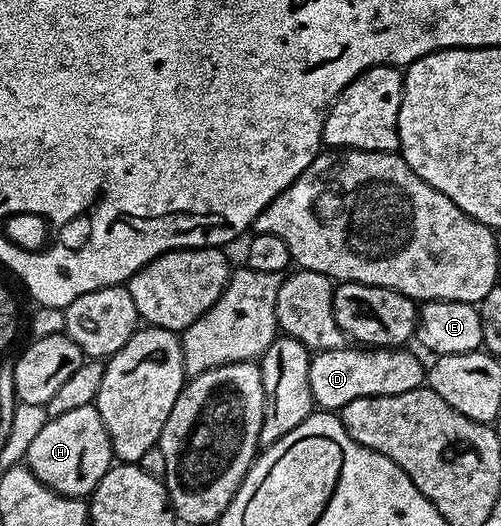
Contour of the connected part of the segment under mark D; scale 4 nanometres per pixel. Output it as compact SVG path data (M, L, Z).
M343 347L315 352L310 358L308 383L315 406L322 411L340 411L352 399L400 395L419 388L424 381L424 361L406 347L375 349L373 347Z

